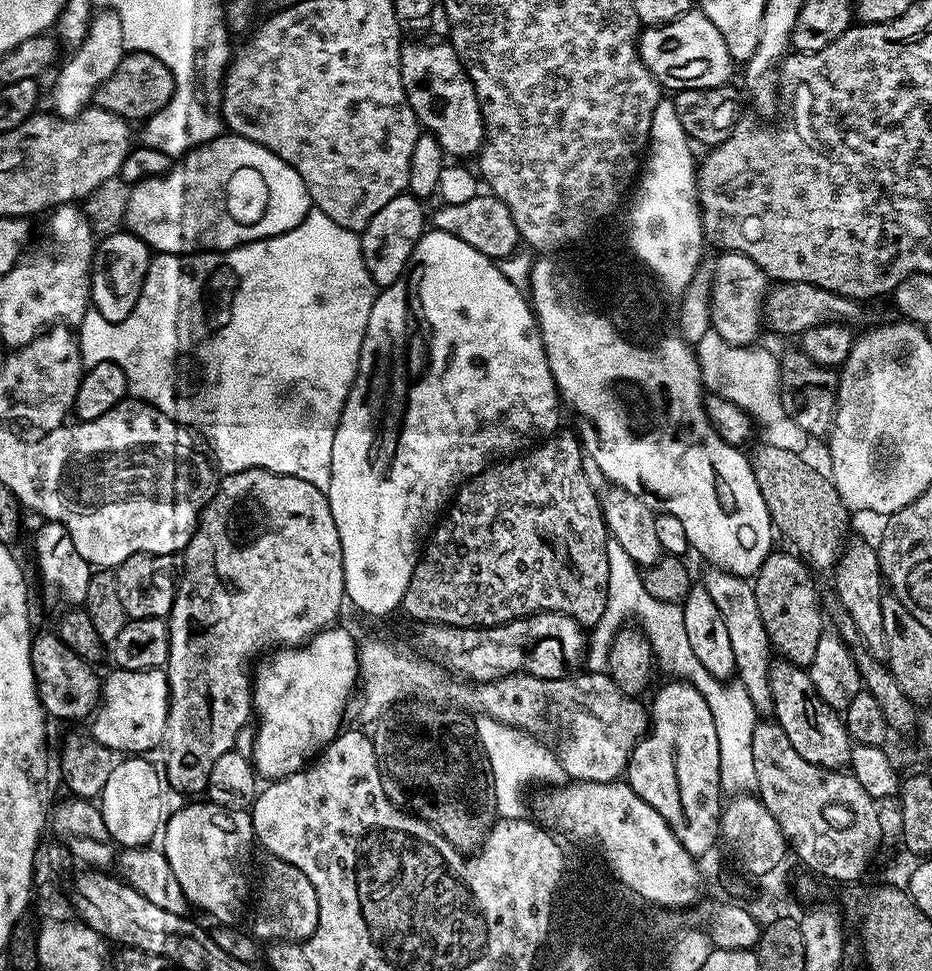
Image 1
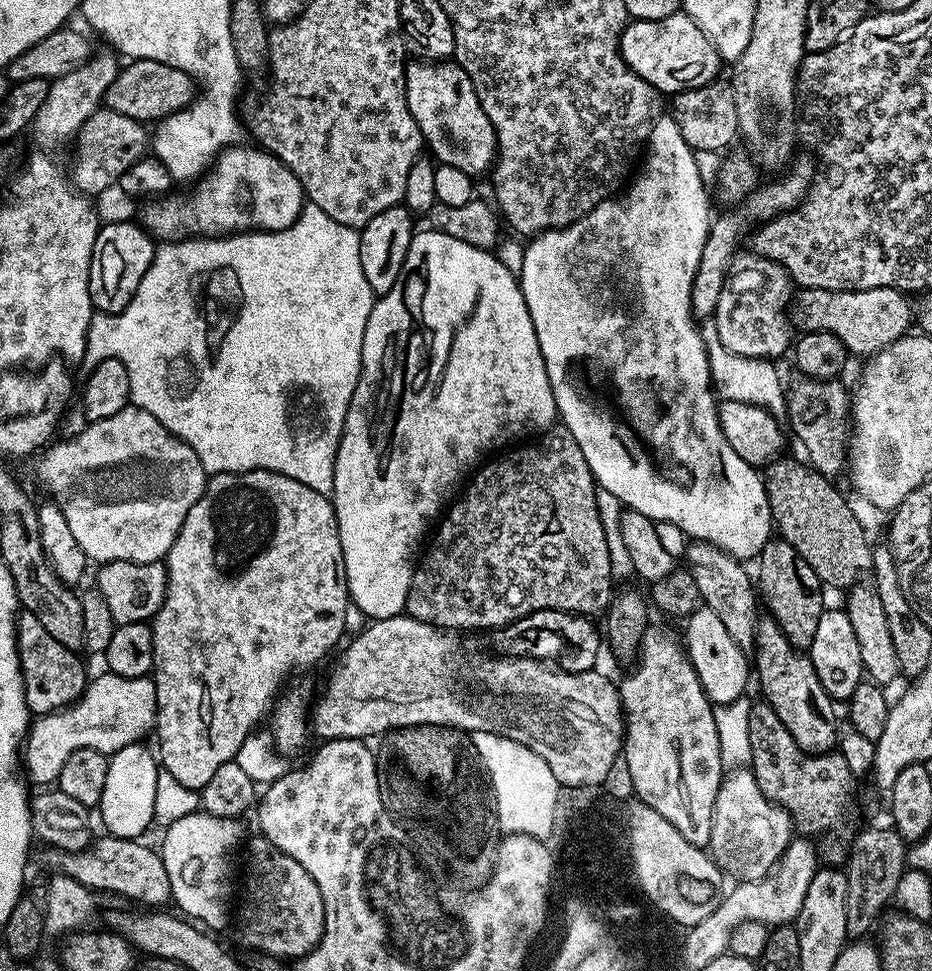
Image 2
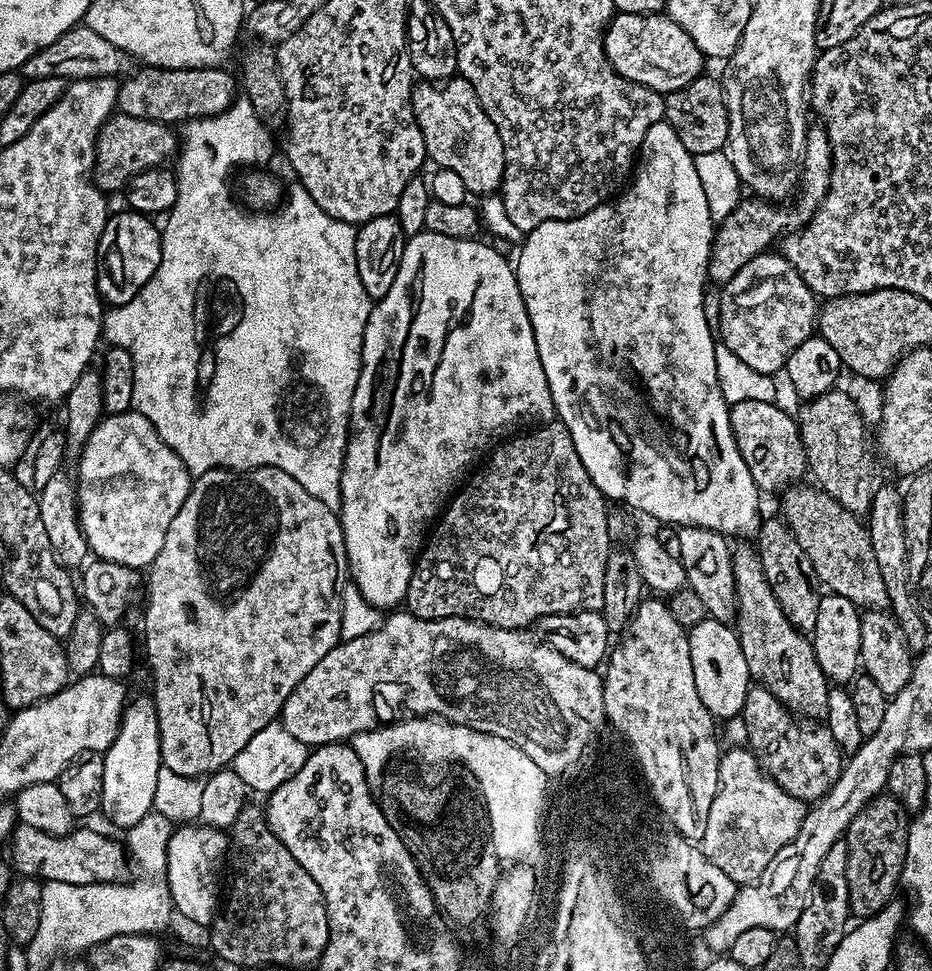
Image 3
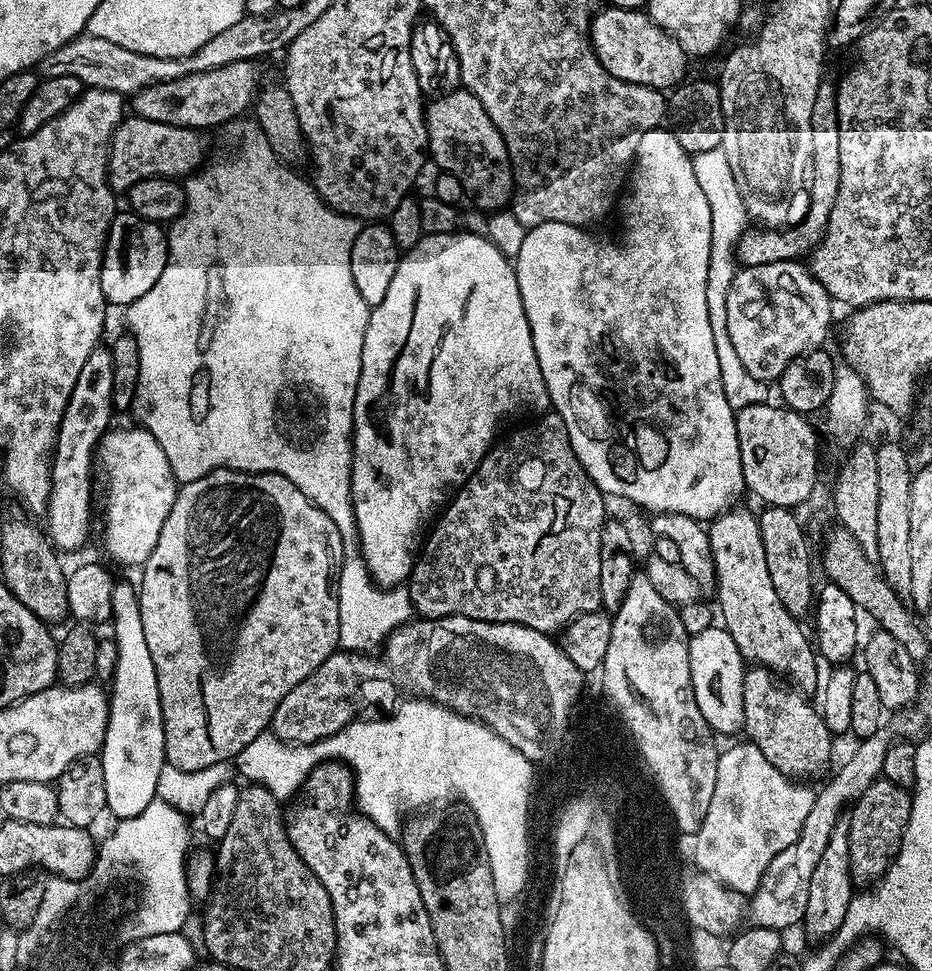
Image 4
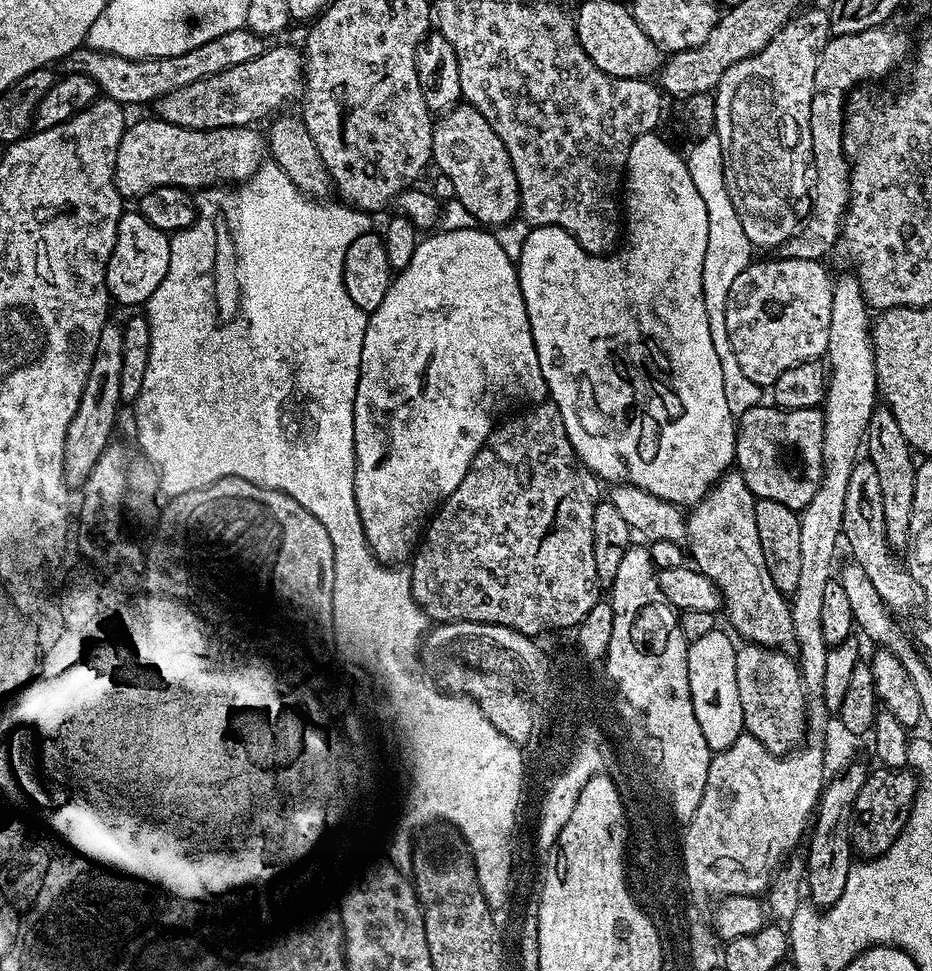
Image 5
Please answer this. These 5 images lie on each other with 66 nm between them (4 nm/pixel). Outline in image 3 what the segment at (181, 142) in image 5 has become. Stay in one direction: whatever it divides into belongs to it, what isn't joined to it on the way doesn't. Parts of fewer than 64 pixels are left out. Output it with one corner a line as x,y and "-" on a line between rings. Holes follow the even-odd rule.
117,111
102,126
96,139
94,179
97,186
105,194
113,194
112,192
116,191
119,193
127,188
134,174
142,174
142,170
167,165
178,152
178,136
172,132
175,131
167,124
159,124
156,120
146,118
134,118

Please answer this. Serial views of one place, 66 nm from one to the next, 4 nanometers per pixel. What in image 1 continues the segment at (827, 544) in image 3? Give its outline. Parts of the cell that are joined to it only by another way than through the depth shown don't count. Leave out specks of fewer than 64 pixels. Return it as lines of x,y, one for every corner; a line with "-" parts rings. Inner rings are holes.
763,442
757,444
757,448
750,452
752,473
754,482
758,482
758,490
762,490
762,502
766,502
773,529
779,535
781,532
813,569
831,569
846,547
844,535
848,532
850,519
838,490
825,473
823,476
814,465
807,464
801,453

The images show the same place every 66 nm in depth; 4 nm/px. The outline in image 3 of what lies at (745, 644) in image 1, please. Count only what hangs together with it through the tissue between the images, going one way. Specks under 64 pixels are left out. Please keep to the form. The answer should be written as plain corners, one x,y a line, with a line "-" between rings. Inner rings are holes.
681,527
678,531
678,550
680,565
686,570
687,587
702,598
711,619
731,625
737,613
736,579
732,568
732,548
724,533
709,528

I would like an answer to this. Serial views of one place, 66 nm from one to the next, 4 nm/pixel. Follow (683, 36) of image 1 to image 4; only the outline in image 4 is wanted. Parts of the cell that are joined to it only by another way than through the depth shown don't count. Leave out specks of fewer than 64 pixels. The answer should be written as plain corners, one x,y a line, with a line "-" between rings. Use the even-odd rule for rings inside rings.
601,7
592,17
590,35
592,48
602,66
614,78
628,84
641,84
661,90
671,90
685,79
690,57
675,36
657,26
647,11
635,8

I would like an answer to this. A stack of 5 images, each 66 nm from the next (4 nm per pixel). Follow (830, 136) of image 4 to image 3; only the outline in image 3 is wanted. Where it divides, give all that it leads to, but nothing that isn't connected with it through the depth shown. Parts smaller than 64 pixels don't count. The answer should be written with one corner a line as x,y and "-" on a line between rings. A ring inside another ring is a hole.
816,122
809,127
808,137
804,143
804,163
800,170
798,195
795,197
796,208
783,212
780,209
783,207
766,206
765,201
760,198
741,199
740,205
715,229
712,259
708,261
709,281
717,286
728,284
730,278
734,278
734,274
738,274
738,270
742,270
742,266
750,262
750,258
769,251
776,239
777,243
785,234
803,228
823,204
831,177
832,147
828,141
828,129
823,123

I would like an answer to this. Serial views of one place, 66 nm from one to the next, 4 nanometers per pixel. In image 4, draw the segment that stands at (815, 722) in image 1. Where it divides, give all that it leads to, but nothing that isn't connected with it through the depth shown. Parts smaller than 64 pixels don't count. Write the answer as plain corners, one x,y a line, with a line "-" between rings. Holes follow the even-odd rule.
733,506
720,513
708,528
708,544
712,547
712,557
716,563
714,593
720,598
718,616
719,619
720,616
724,619
721,620
722,627
734,638
745,661
783,674
805,694
812,694
812,691
815,693
821,679
820,672
816,669
817,649
809,633
808,636
804,633
804,628
800,625
803,623
790,610
786,610
786,606
782,606
774,591
774,582
770,582
770,570
766,567
766,550
762,550
757,513
740,507

